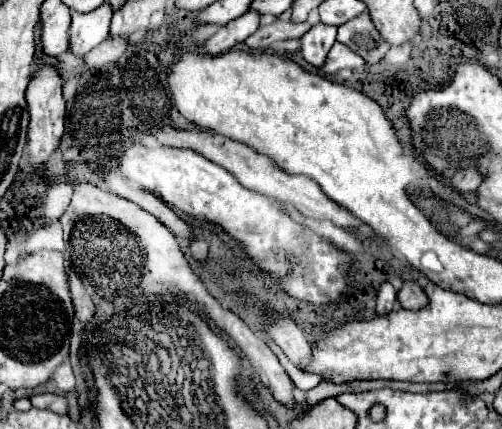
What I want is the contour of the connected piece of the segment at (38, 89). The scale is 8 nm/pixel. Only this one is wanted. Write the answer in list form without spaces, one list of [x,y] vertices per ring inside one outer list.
[[[43,66],[27,88],[27,106],[29,106],[29,132],[27,132],[27,150],[29,162],[35,170],[43,168],[49,156],[59,148],[63,130],[65,130],[65,100],[61,96],[61,84],[57,70],[53,66]]]

